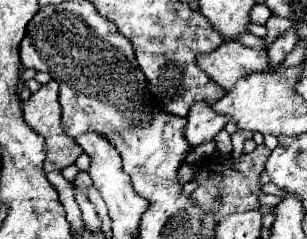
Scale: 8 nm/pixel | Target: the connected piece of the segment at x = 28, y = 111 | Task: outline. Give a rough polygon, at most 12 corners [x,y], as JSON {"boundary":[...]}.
{"boundary":[[43,84],[23,102],[29,128],[45,138],[45,172],[83,154],[61,126],[59,84]]}

